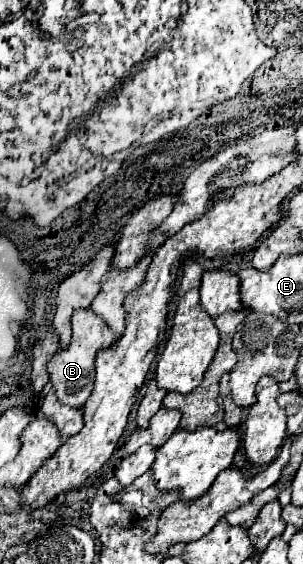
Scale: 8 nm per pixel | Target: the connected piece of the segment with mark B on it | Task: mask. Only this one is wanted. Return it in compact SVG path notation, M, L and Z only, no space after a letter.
M77 309L73 313L73 337L67 349L59 349L49 361L49 377L57 391L59 401L71 407L81 407L93 391L95 381L95 355L99 349L109 347L115 341L115 333L93 309Z

